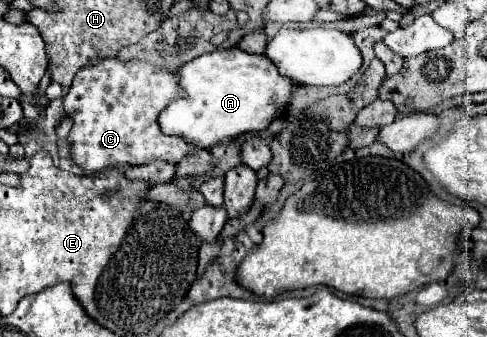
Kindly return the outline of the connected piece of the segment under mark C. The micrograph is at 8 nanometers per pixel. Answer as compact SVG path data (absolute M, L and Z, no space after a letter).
M102 58L92 64L86 64L76 76L74 82L64 96L64 110L66 116L72 120L72 128L68 132L70 154L72 160L86 172L100 172L104 168L118 168L118 166L142 166L154 160L164 160L178 164L184 156L194 154L198 148L188 144L180 136L166 136L158 126L158 114L176 98L182 98L184 90L178 84L178 72L158 68L144 60L128 60L122 62L118 58Z

